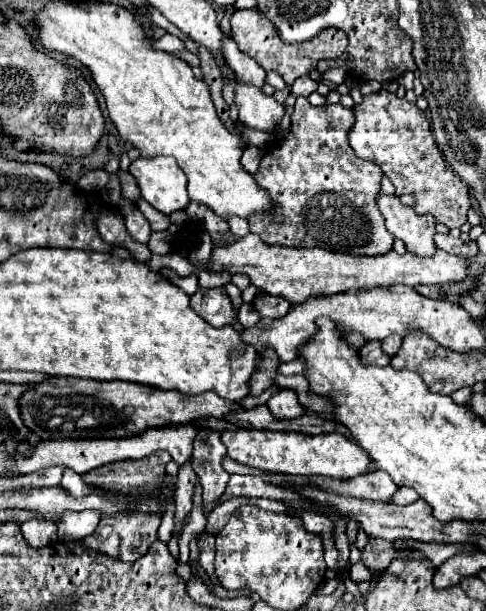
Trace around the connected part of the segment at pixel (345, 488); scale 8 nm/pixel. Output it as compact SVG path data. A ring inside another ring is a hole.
M373 471L371 475L363 475L363 477L355 477L349 481L333 481L327 477L309 477L315 485L325 487L329 491L339 491L341 495L349 495L349 497L357 497L357 499L371 499L371 501L389 501L393 497L393 493L399 489L393 479L385 473L385 471Z

